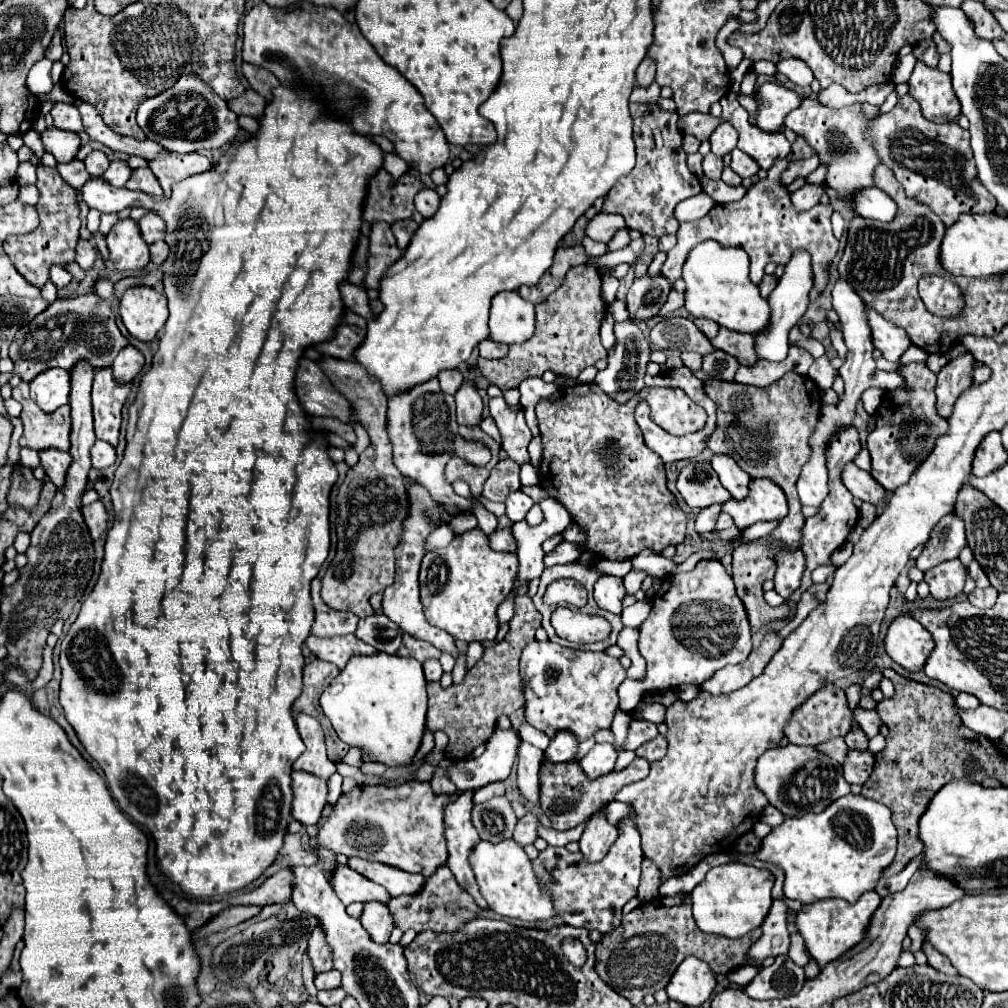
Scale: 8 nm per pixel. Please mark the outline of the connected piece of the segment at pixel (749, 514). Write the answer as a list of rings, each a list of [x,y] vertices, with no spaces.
[[[754,479],[750,483],[750,495],[744,501],[726,501],[724,513],[734,519],[738,529],[748,529],[758,521],[784,519],[788,513],[788,503],[782,491],[772,491],[770,479]]]

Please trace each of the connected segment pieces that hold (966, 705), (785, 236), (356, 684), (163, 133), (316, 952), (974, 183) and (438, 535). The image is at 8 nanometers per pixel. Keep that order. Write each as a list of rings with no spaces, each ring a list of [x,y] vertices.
[[[960,693],[956,697],[956,705],[958,705],[958,709],[976,709],[980,705],[980,701],[968,693]]]
[[[788,159],[776,161],[776,165],[768,171],[768,177],[752,185],[740,201],[716,205],[706,217],[680,223],[680,229],[676,233],[678,243],[674,245],[674,249],[668,251],[668,259],[662,267],[662,275],[670,283],[680,279],[682,265],[688,259],[688,253],[692,251],[692,247],[696,247],[706,239],[712,239],[724,247],[742,247],[748,253],[750,279],[756,285],[764,277],[764,267],[768,263],[784,265],[792,257],[792,251],[804,249],[812,255],[814,287],[822,291],[828,285],[828,263],[834,259],[838,251],[838,241],[832,235],[832,223],[830,223],[832,207],[818,205],[818,207],[812,207],[810,211],[796,211],[790,201],[790,193],[786,191],[786,187],[780,185],[780,175],[784,173],[786,167],[788,167]]]
[[[388,653],[352,657],[342,673],[320,695],[320,707],[340,741],[358,747],[364,761],[384,763],[386,767],[412,763],[426,727],[426,705],[422,663],[412,657]]]
[[[184,75],[164,93],[142,101],[136,121],[148,139],[174,153],[200,153],[204,149],[216,149],[232,143],[240,133],[236,113],[228,109],[224,99],[216,97],[210,85],[204,85],[204,81],[194,75]]]
[[[316,925],[316,929],[310,935],[308,953],[310,953],[310,961],[312,961],[316,973],[334,969],[334,965],[332,965],[332,949],[328,949],[324,929],[320,929],[320,925]]]
[[[906,93],[896,107],[872,121],[870,135],[884,165],[888,165],[906,195],[926,203],[946,225],[954,225],[962,213],[994,213],[996,199],[984,189],[976,175],[970,151],[970,133],[958,123],[936,125],[922,117],[918,101]]]
[[[442,525],[440,529],[434,529],[428,537],[426,537],[426,543],[424,543],[424,551],[436,551],[438,547],[446,547],[448,543],[452,541],[452,531],[448,525]]]

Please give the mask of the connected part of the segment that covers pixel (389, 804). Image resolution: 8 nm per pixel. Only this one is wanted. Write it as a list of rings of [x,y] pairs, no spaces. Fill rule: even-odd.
[[[410,781],[400,787],[356,785],[352,791],[340,795],[332,817],[320,827],[318,845],[342,853],[344,857],[378,861],[408,873],[430,877],[448,859],[444,809],[458,795],[460,791],[436,795],[428,781]]]

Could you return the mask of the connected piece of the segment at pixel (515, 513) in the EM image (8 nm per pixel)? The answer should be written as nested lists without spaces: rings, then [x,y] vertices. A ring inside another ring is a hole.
[[[514,491],[514,493],[508,495],[508,499],[506,499],[504,505],[506,505],[506,515],[508,515],[508,519],[510,519],[512,523],[516,523],[516,521],[522,521],[522,519],[526,517],[526,513],[528,513],[528,509],[534,505],[534,501],[532,501],[526,493]]]

